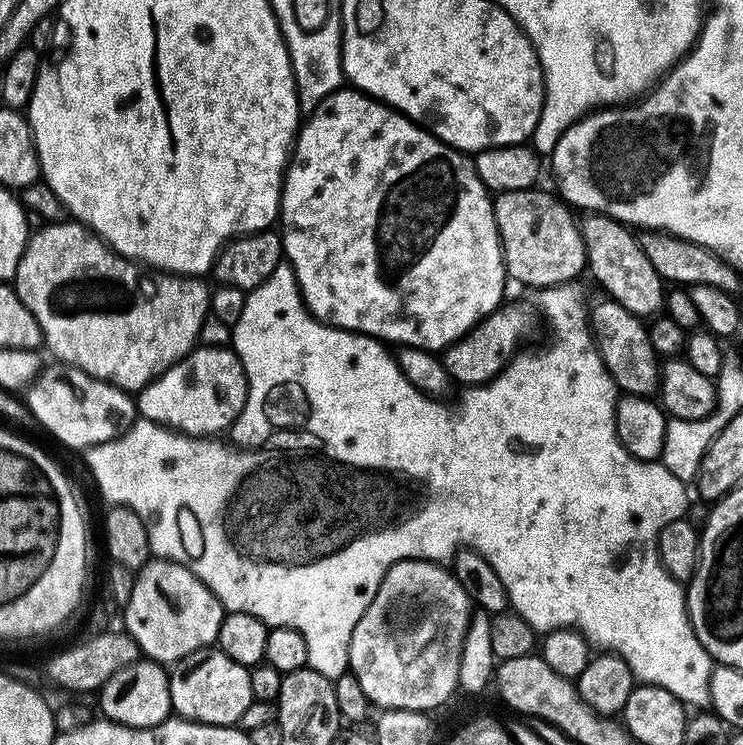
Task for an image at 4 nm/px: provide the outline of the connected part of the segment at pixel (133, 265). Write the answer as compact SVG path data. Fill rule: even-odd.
M48 222L43 228L35 229L29 235L28 245L24 247L24 253L18 262L18 270L14 277L14 287L18 298L22 298L26 310L30 310L30 314L34 314L34 318L44 335L44 344L56 355L57 361L81 368L82 371L90 374L96 380L105 380L108 384L121 388L126 393L139 393L140 389L147 386L150 381L157 380L163 372L173 368L179 360L184 359L189 352L197 347L202 322L210 315L209 285L204 285L203 279L194 276L182 276L163 270L145 270L137 261L129 260L128 257L121 256L119 252L113 252L95 232L89 230L85 225L79 222L68 223Z

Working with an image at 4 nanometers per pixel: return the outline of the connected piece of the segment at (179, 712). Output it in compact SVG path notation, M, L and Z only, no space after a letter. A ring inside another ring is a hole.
M219 647L200 648L194 654L171 665L168 677L172 710L177 717L197 720L200 724L239 725L246 706L253 704L250 690L250 671L234 662Z

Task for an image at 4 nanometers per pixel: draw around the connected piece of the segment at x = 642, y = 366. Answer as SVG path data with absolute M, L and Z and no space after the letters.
M603 298L590 308L590 327L592 336L596 339L596 349L600 351L602 362L606 370L614 378L617 389L621 393L629 396L646 396L651 397L660 387L660 370L662 367L661 357L657 356L654 346L650 346L648 337L649 325L641 317L635 316L626 306L622 306L617 300Z

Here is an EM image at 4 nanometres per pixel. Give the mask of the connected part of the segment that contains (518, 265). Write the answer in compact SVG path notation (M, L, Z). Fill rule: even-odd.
M535 187L510 190L493 199L507 275L520 284L529 284L532 290L571 284L588 263L577 217L572 217L573 209L559 195L536 191Z

